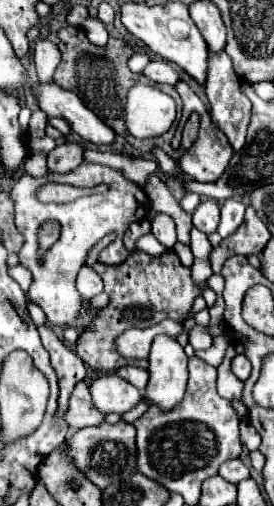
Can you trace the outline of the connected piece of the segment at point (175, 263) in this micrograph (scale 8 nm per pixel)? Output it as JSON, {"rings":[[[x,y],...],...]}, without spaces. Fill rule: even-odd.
{"rings":[[[112,233],[103,237],[89,253],[89,265],[99,271],[105,293],[111,297],[109,305],[101,309],[101,313],[91,321],[91,327],[79,337],[77,343],[77,355],[97,371],[115,371],[117,367],[125,365],[125,357],[117,353],[115,339],[131,329],[131,327],[151,327],[159,321],[173,319],[173,321],[185,321],[191,313],[193,301],[199,295],[199,287],[191,279],[191,271],[181,265],[175,251],[167,251],[159,257],[151,257],[145,253],[133,253],[125,259],[121,265],[103,265],[97,261],[99,249],[104,249],[112,242]],[[115,271],[115,281],[113,281]]]}

